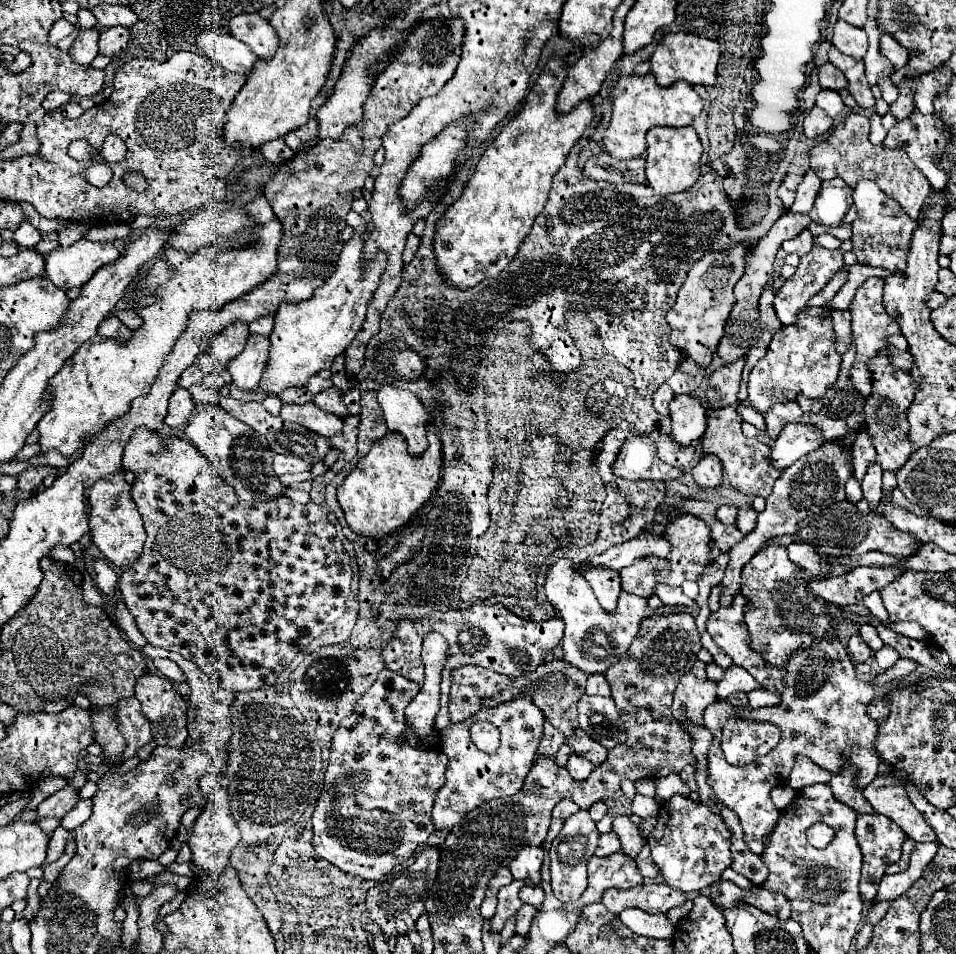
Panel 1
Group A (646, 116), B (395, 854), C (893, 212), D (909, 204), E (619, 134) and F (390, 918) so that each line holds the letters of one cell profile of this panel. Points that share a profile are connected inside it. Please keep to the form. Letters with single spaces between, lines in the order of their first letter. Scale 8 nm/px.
A E
B
C
D
F

